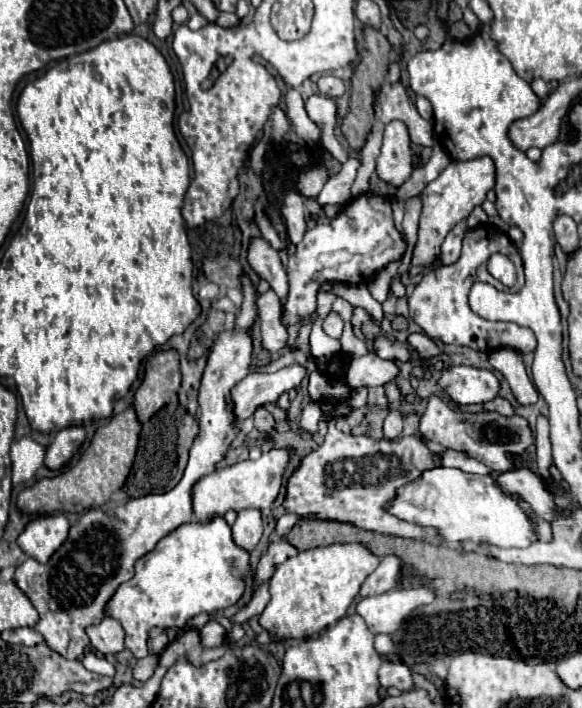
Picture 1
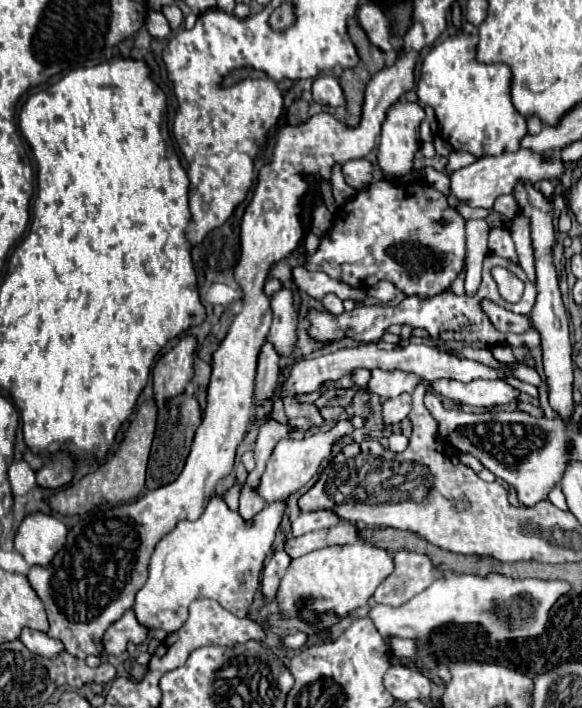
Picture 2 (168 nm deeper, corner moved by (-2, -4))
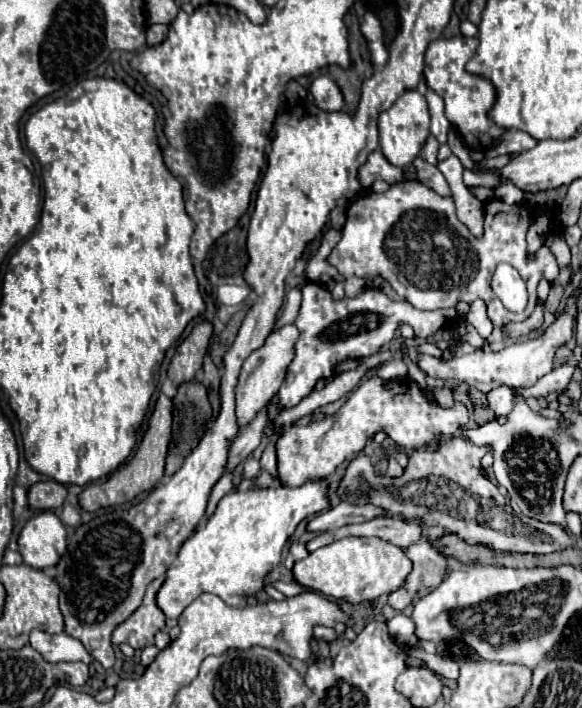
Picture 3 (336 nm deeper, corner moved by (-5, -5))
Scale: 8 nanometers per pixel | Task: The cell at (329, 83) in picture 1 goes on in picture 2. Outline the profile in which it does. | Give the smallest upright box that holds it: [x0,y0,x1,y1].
[313,76,345,106]

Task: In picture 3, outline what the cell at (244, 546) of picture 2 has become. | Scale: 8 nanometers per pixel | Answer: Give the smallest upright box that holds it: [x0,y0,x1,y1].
[156,481,328,619]

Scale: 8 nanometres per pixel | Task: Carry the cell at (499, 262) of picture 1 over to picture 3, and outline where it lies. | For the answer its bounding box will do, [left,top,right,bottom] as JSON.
[328,181,556,327]

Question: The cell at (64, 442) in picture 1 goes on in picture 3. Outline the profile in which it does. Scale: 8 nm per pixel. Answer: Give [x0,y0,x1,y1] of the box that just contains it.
[28,479,66,511]

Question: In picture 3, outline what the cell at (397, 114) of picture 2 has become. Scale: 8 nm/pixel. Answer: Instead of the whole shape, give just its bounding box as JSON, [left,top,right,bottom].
[378,91,430,167]

